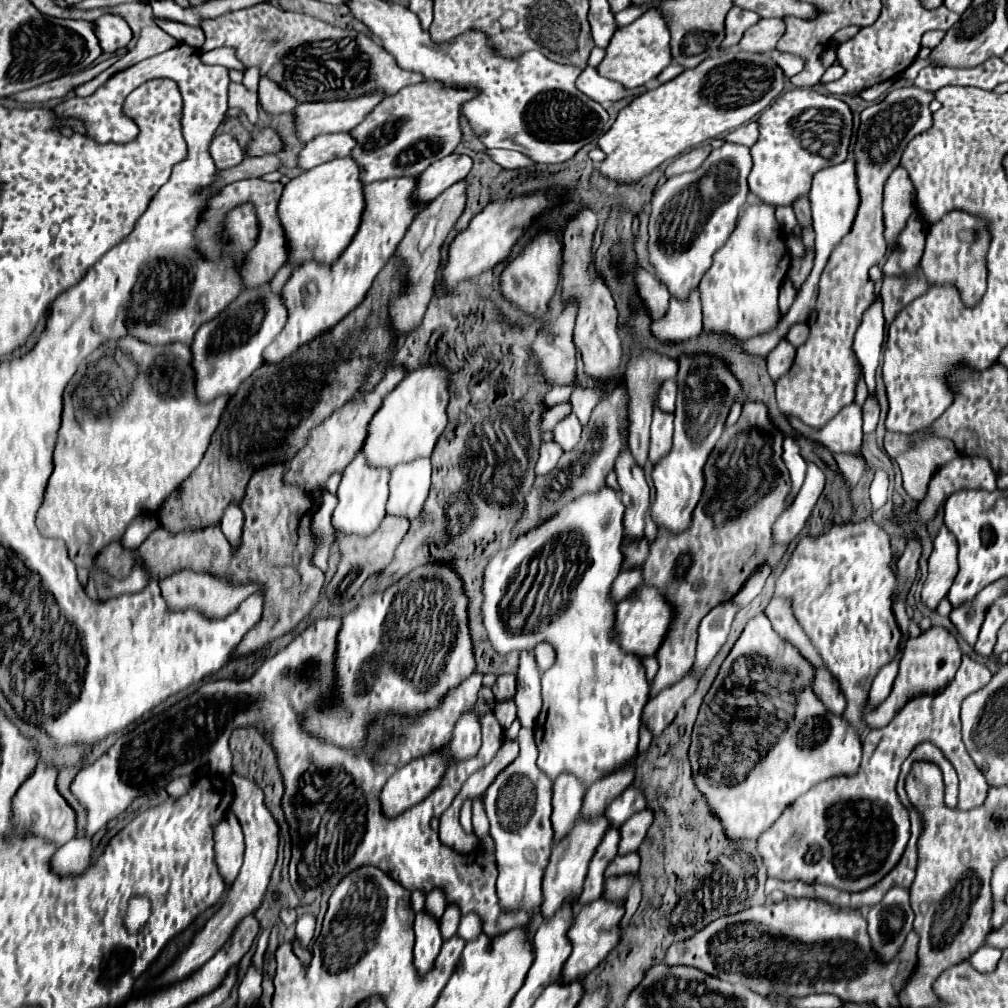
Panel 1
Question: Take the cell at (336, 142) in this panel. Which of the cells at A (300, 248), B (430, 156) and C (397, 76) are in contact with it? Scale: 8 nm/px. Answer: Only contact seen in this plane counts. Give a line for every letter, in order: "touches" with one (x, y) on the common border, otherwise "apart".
A: touches (328, 161)
B: touches (355, 141)
C: apart

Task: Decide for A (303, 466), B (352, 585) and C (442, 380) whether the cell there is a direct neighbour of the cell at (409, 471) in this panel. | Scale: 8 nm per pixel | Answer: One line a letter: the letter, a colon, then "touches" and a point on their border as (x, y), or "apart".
A: apart
B: touches (400, 515)
C: touches (410, 460)

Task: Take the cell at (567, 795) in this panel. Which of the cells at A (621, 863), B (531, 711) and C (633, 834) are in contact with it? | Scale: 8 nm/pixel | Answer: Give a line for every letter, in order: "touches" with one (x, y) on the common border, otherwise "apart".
A: apart
B: apart
C: apart

